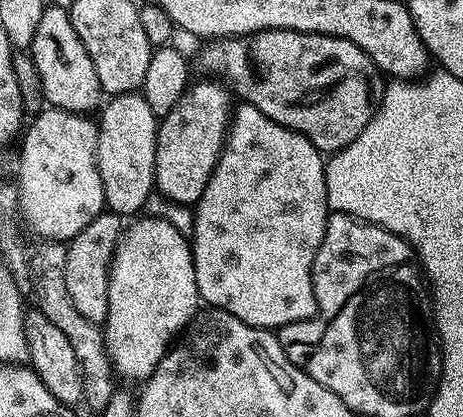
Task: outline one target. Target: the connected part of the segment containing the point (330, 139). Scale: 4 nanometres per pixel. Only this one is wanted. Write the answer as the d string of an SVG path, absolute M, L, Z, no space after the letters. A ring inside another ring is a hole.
M257 31L254 35L214 39L207 42L198 55L198 63L207 71L207 76L221 81L243 103L250 103L264 117L300 133L318 151L333 153L343 151L360 133L364 125L372 121L374 109L382 98L383 80L374 62L352 41L317 35L307 31Z

